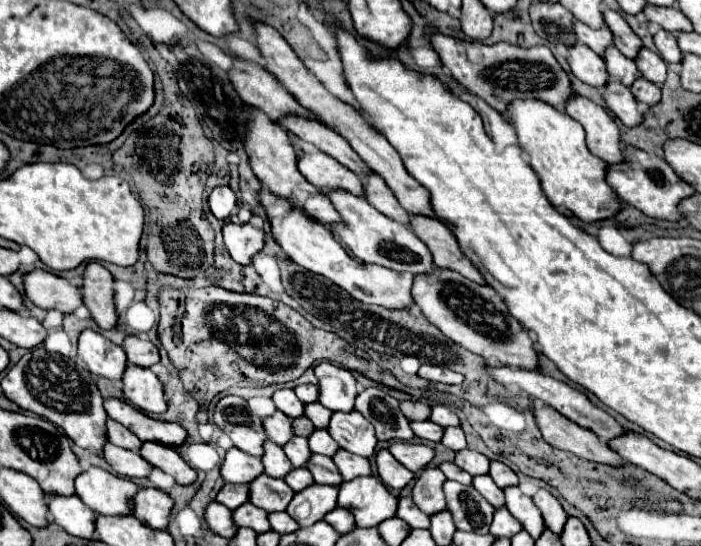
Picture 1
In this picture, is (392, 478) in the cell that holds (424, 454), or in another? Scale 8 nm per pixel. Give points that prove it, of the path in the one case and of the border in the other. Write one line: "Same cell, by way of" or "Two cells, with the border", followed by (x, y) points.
Two cells, with the border (388, 449), (389, 453), (401, 465), (404, 465), (414, 474)

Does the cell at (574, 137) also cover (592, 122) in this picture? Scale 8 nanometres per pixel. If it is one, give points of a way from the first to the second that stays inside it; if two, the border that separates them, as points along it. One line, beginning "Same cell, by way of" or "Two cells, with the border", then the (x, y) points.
Two cells, with the border (564, 111), (567, 112), (567, 115), (573, 116), (575, 121), (578, 121), (583, 126), (589, 151), (603, 159), (603, 161), (606, 161), (607, 164)

